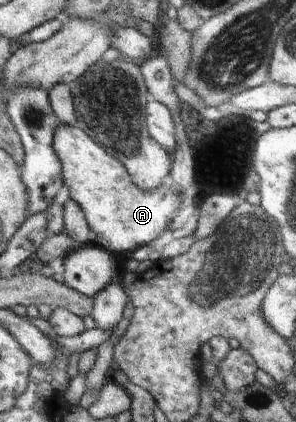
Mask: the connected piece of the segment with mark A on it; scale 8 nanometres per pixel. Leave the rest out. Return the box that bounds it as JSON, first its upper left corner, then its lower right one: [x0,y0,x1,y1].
[55,124,184,256]

